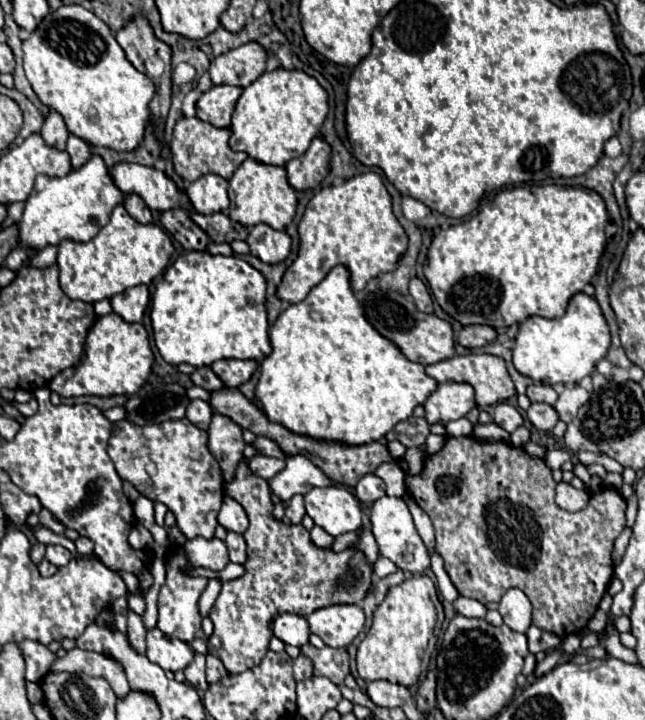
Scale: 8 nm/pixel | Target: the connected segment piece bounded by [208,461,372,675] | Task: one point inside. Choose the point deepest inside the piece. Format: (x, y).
(285, 572)

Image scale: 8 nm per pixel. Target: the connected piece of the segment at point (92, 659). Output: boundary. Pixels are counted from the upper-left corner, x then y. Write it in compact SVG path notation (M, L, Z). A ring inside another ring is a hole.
M72 649L68 651L64 657L58 657L52 667L52 673L90 673L90 675L100 675L104 679L110 681L114 693L124 699L130 693L124 669L108 655L102 653L90 653L90 651L82 651L82 649Z

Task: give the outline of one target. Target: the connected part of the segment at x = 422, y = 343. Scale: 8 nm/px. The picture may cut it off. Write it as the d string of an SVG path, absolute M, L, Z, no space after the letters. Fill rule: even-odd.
M378 289L378 291L366 293L362 297L362 307L364 307L364 315L366 315L368 323L382 337L390 339L404 353L406 359L420 363L420 365L430 365L430 363L438 363L438 361L444 361L454 355L452 325L448 321L442 321L436 315L420 313L408 297L404 297L396 291Z

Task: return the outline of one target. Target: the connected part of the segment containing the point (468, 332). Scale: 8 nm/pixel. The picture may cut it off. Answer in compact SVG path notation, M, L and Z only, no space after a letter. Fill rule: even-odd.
M468 325L468 327L460 329L456 339L462 347L476 349L476 347L482 347L486 343L492 343L496 339L496 331L492 327L486 327L486 325Z

